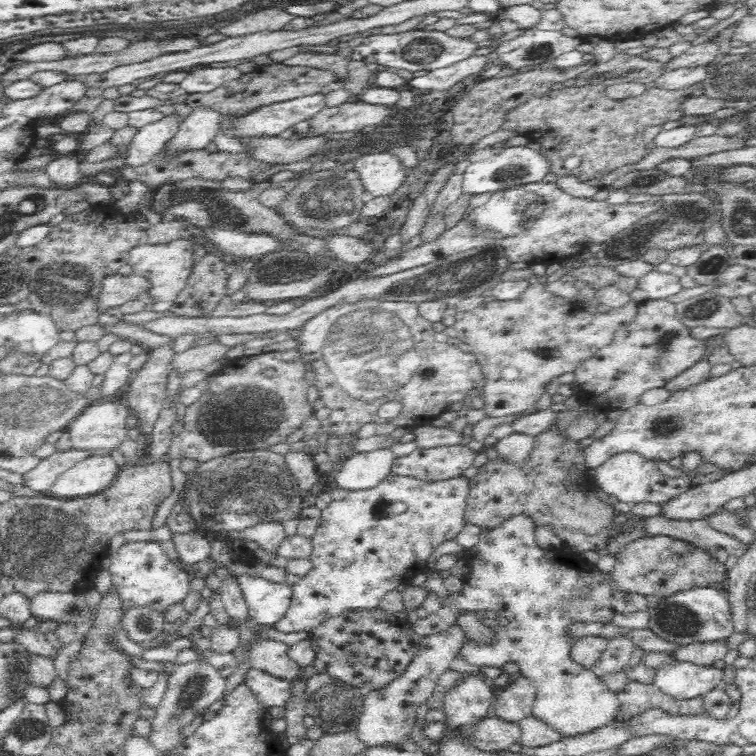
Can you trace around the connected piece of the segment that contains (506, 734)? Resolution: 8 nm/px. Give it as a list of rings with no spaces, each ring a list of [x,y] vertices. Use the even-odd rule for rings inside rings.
[[[491,713],[467,730],[450,731],[450,728],[446,727],[442,738],[432,740],[432,747],[457,742],[465,748],[472,748],[479,752],[498,752],[519,742],[520,738],[521,729],[516,723],[500,719]]]

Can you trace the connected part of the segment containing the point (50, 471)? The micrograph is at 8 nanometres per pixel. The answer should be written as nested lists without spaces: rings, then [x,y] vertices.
[[[71,448],[63,453],[54,453],[52,456],[42,459],[36,467],[22,474],[23,485],[34,492],[48,494],[49,488],[55,483],[61,472],[66,472],[77,461],[84,460],[91,455],[84,450]]]

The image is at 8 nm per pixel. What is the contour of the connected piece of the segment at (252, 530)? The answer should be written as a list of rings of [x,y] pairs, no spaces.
[[[266,520],[243,528],[240,532],[229,531],[228,534],[230,538],[252,540],[267,552],[276,553],[281,542],[287,537],[284,523],[278,520]]]

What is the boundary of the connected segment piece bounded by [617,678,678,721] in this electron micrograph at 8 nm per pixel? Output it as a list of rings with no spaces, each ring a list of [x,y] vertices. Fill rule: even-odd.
[[[637,678],[617,696],[622,704],[618,715],[620,721],[633,720],[648,710],[660,710],[663,714],[671,715],[678,704],[676,699],[664,694],[654,683]]]

